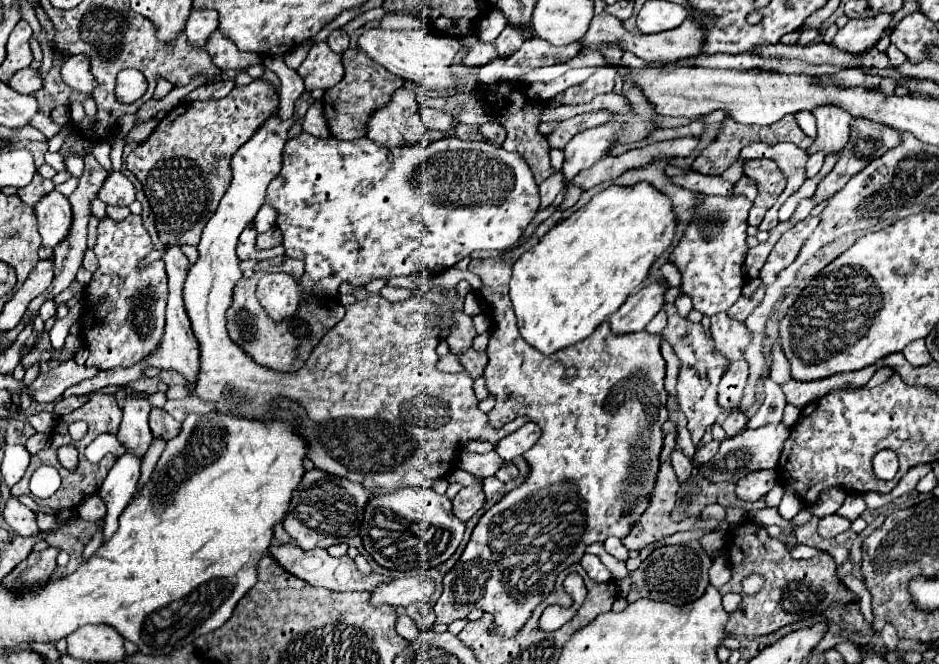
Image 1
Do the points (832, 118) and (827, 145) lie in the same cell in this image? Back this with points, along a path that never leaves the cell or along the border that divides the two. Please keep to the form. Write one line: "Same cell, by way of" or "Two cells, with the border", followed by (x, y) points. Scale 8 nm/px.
Same cell, by way of (832, 132)

